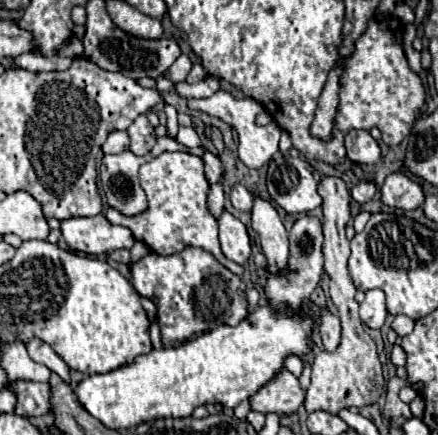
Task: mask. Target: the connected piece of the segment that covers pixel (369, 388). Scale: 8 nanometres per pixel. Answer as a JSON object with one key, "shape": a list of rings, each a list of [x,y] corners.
{"shape":[[[326,175],[318,183],[318,193],[322,197],[322,229],[324,229],[324,271],[330,277],[330,299],[334,301],[338,315],[340,315],[340,325],[342,325],[342,339],[340,345],[330,353],[330,351],[320,351],[314,357],[312,363],[312,385],[306,391],[306,401],[304,407],[306,411],[330,411],[338,413],[342,407],[364,407],[372,405],[380,399],[380,395],[386,389],[386,381],[382,375],[382,363],[376,351],[376,343],[372,337],[364,331],[364,325],[358,317],[358,301],[354,299],[356,287],[350,281],[348,273],[348,257],[350,257],[350,241],[344,235],[344,227],[350,219],[350,191],[346,183],[340,177]]]}

